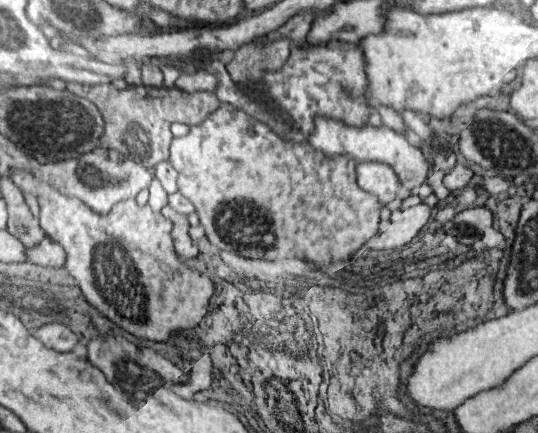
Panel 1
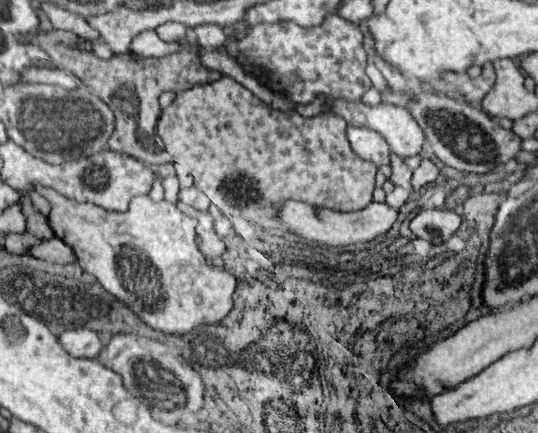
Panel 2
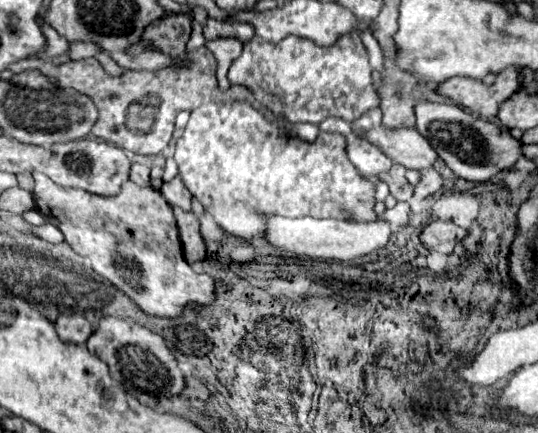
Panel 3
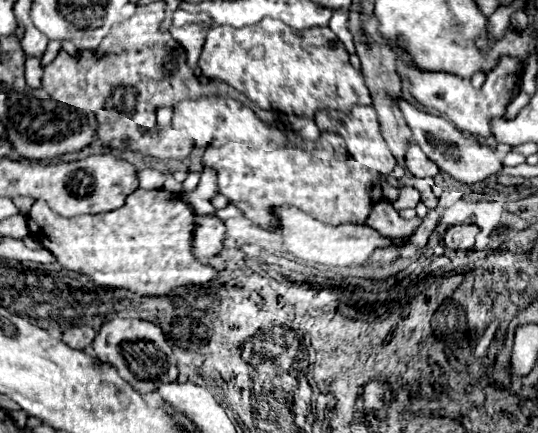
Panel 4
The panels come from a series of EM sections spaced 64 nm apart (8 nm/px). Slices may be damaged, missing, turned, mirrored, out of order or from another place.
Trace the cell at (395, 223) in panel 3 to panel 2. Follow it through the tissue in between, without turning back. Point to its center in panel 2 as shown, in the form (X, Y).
(396, 199)

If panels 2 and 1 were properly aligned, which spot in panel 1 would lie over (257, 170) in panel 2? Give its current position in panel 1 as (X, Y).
(260, 205)

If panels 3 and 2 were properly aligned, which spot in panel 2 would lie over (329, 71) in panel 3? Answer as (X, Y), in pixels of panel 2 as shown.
(321, 54)

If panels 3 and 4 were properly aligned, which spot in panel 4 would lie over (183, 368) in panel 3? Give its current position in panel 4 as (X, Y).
(183, 358)

